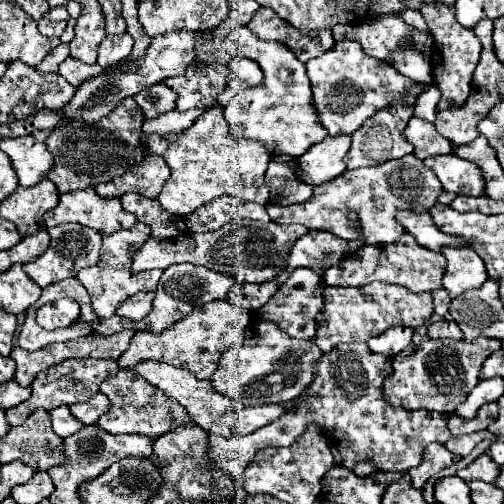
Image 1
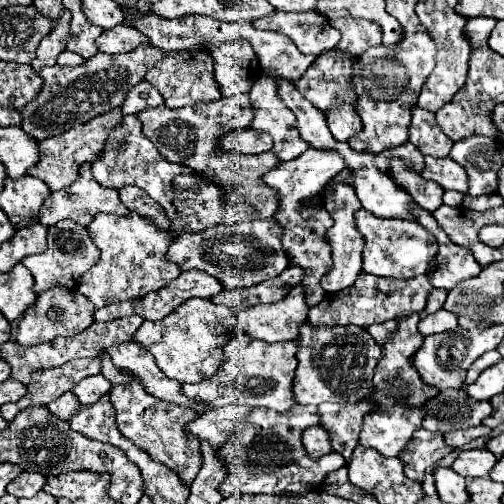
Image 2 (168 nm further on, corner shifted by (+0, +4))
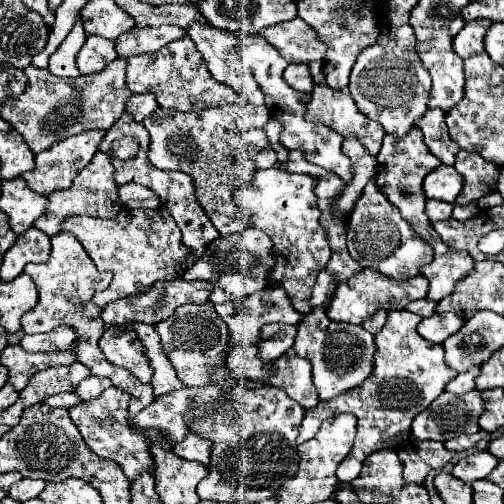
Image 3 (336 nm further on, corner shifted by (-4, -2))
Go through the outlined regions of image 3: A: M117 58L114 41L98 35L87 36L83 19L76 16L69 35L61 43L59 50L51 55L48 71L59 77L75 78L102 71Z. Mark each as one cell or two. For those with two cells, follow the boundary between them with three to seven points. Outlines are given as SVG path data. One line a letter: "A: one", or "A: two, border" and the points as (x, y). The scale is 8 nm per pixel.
A: two, border (87, 36), (75, 57), (76, 67), (81, 74)

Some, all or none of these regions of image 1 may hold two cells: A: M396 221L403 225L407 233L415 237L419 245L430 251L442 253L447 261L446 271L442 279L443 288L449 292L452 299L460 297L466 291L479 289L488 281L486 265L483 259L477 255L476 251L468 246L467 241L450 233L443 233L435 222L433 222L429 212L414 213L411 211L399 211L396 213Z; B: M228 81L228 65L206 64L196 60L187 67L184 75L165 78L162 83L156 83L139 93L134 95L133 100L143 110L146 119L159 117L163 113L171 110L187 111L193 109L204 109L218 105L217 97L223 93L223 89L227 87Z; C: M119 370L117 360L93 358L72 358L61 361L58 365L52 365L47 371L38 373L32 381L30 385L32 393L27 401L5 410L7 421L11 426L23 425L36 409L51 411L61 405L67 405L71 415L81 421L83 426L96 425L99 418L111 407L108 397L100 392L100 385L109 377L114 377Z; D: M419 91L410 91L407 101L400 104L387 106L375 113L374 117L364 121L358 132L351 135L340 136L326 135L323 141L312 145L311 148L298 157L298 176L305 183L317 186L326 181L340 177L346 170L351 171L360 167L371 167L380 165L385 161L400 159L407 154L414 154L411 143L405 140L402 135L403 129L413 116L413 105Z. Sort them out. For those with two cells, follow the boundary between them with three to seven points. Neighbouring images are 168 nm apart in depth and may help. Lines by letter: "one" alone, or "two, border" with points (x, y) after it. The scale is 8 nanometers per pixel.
A: two, border (468, 247), (455, 248), (445, 246), (442, 252)
B: two, border (163, 82), (175, 93), (176, 109)
C: two, border (99, 392), (87, 400), (82, 400), (69, 406)
D: two, border (351, 135), (350, 147), (343, 158), (346, 169)

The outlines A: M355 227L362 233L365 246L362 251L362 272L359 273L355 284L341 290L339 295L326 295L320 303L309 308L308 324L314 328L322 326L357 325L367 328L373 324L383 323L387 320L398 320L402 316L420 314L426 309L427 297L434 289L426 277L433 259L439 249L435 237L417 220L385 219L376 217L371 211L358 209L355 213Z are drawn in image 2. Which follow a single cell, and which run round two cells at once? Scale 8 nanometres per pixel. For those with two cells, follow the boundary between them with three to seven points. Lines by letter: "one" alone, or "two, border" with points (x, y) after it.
A: two, border (362, 272), (395, 278), (410, 278), (418, 274), (425, 274)

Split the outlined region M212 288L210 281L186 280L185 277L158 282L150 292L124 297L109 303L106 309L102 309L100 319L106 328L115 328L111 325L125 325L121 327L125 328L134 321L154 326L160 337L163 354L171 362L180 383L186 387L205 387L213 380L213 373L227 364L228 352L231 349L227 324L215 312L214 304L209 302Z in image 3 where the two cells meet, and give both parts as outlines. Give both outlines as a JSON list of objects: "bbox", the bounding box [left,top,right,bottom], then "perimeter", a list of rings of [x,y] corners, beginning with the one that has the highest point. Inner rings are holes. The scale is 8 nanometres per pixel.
[{"bbox":[100,277,212,328],"perimeter":[[[185,277],[158,282],[150,292],[124,297],[114,301],[114,303],[109,303],[106,309],[102,309],[100,319],[106,328],[115,328],[111,325],[125,325],[121,327],[125,328],[130,322],[134,321],[155,326],[157,323],[171,317],[180,305],[208,303],[212,288],[210,281],[186,280]]]},{"bbox":[154,303,230,387],"perimeter":[[[186,303],[175,309],[171,317],[154,326],[159,334],[163,354],[186,387],[205,387],[213,380],[213,373],[227,364],[230,338],[227,324],[215,312],[213,303]]]}]

